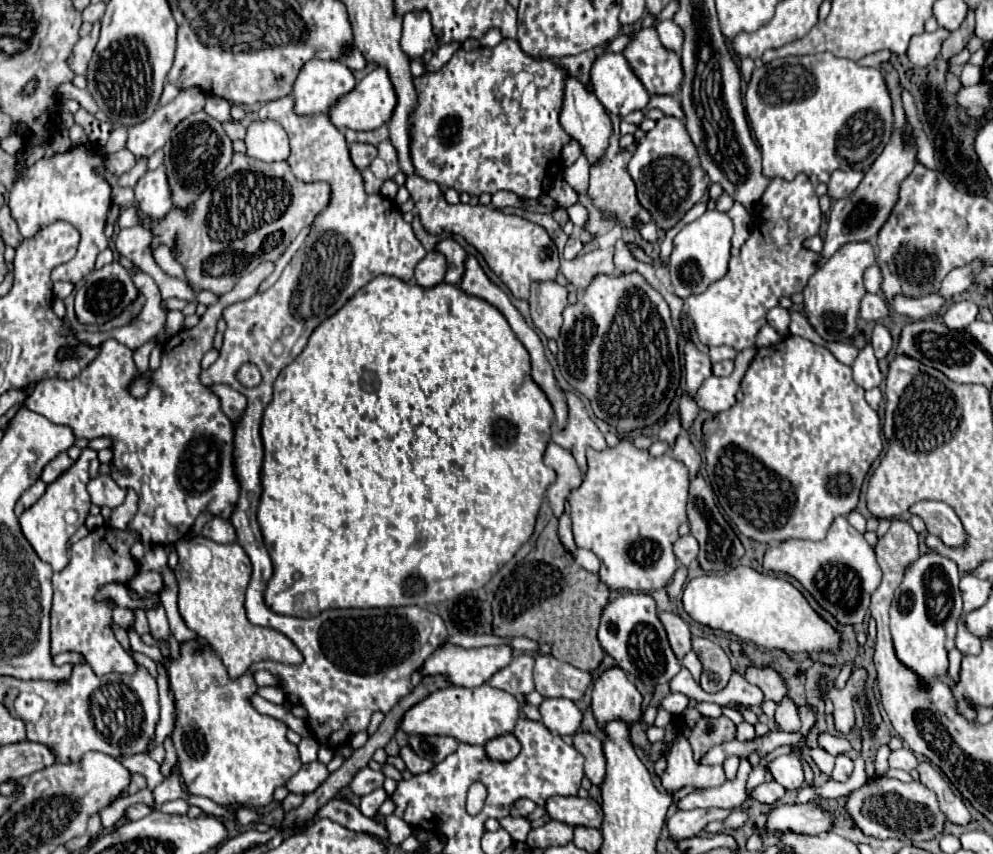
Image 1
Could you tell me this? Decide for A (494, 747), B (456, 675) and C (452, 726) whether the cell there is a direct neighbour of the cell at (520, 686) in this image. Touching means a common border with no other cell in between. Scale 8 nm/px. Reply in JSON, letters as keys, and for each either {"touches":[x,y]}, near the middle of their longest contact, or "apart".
{"A":"apart","B":{"touches":[502,668]},"C":{"touches":[502,689]}}

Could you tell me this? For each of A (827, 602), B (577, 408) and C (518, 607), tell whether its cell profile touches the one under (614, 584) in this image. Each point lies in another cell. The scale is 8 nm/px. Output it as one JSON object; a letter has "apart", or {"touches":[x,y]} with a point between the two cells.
{"A":"apart","B":{"touches":[586,458]},"C":{"touches":[604,584]}}

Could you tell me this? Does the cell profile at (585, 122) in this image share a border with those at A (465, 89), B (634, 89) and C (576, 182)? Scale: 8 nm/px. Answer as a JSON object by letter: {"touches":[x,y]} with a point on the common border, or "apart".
{"A":{"touches":[561,106]},"B":{"touches":[600,102]},"C":{"touches":[586,158]}}

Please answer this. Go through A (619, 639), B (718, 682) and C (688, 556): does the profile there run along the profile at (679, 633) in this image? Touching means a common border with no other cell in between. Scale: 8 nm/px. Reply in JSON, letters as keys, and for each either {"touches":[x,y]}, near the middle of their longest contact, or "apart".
{"A":{"touches":[667,637]},"B":{"touches":[691,640]},"C":"apart"}

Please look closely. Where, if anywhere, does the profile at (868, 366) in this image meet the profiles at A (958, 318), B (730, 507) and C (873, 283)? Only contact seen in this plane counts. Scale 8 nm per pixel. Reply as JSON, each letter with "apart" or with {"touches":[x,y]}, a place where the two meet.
{"A":"apart","B":{"touches":[855,381]},"C":"apart"}

